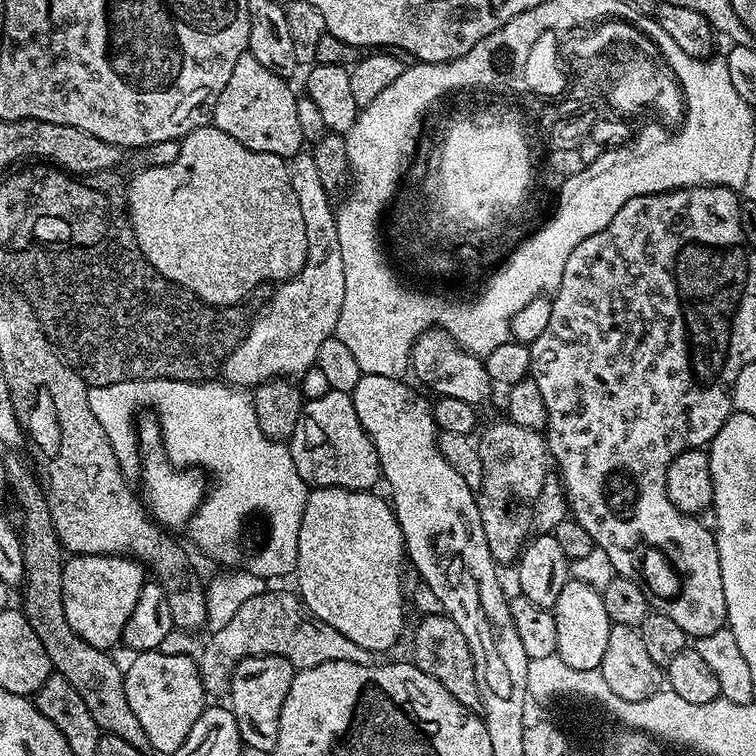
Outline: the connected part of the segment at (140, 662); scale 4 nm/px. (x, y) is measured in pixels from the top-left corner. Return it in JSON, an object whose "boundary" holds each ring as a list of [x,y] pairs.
{"boundary":[[[159,650],[137,652],[131,659],[128,668],[126,664],[123,669],[130,710],[134,710],[142,730],[146,730],[148,748],[170,754],[186,742],[190,730],[194,730],[194,722],[198,722],[206,707],[206,693],[197,661],[188,654],[166,654]]]}

